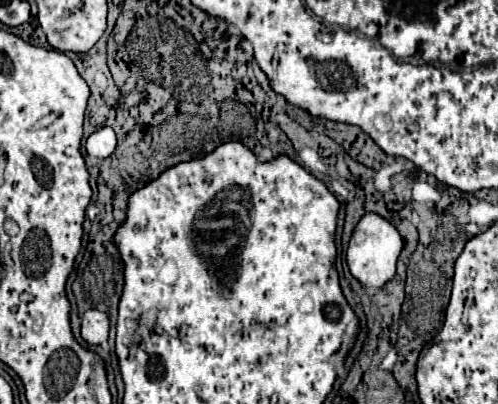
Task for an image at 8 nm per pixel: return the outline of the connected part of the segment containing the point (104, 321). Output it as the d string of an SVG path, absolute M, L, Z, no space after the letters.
M91 309L81 317L81 337L87 345L101 345L109 335L109 319L105 313Z

